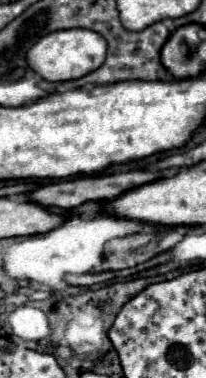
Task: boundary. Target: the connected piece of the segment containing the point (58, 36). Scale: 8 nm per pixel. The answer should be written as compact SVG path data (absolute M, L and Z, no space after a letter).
M64 29L42 37L26 53L26 61L28 61L28 67L46 81L70 81L96 71L106 61L106 51L108 47L102 35L88 29Z

